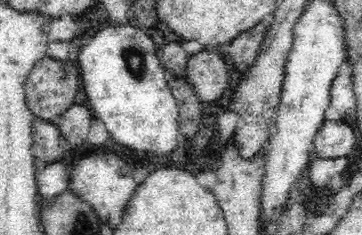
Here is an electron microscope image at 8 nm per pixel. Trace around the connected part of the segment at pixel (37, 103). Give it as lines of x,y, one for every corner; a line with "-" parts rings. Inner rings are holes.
41,56
29,72
25,83
25,101
34,116
56,120
68,107
74,104
77,91
81,90
80,71
73,61
61,61

